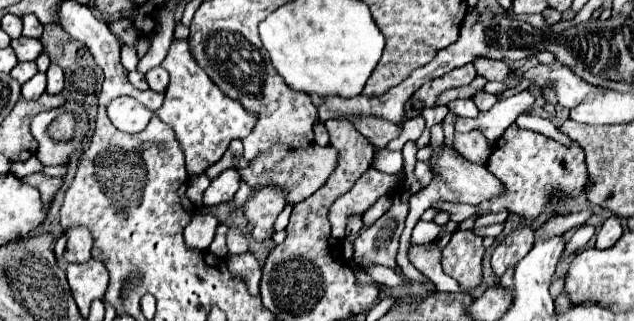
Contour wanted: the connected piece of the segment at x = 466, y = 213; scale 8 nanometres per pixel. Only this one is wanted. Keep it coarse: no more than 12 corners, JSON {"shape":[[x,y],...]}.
{"shape":[[512,123],[486,169],[506,197],[436,201],[460,223],[500,209],[534,219],[586,183],[578,143]]}

